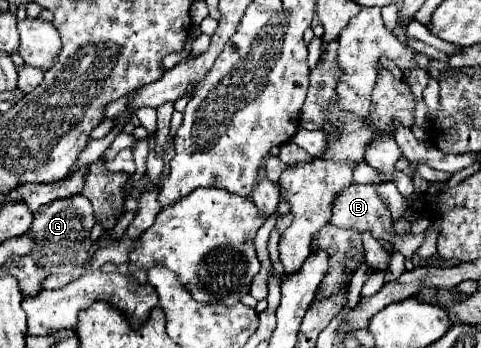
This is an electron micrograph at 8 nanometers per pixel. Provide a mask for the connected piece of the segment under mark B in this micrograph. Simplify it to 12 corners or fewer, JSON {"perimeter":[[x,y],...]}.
{"perimeter":[[349,185],[329,223],[369,231],[412,258],[424,233],[395,232],[377,185]]}

